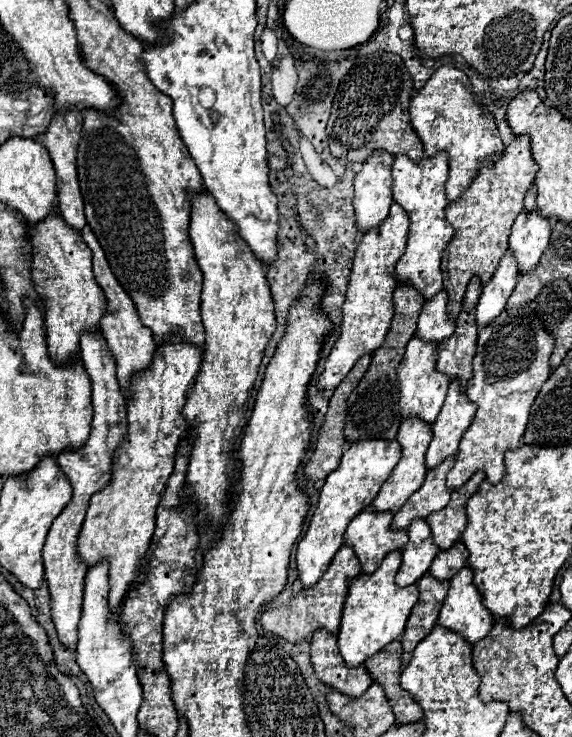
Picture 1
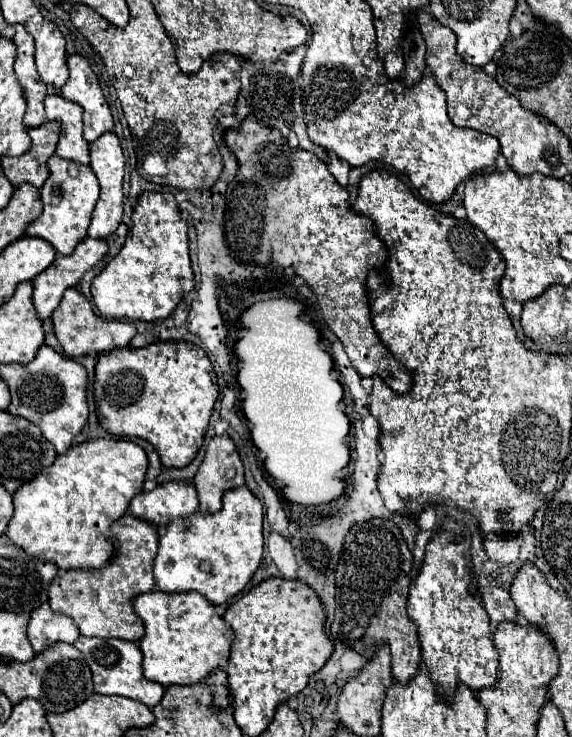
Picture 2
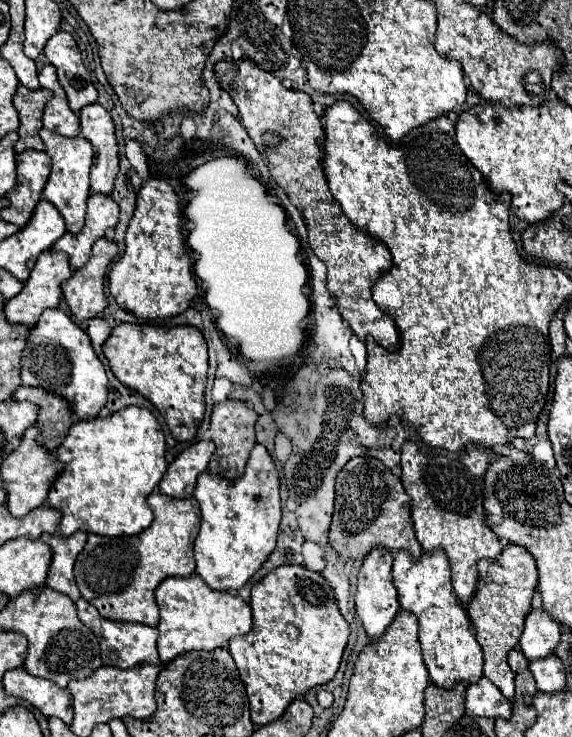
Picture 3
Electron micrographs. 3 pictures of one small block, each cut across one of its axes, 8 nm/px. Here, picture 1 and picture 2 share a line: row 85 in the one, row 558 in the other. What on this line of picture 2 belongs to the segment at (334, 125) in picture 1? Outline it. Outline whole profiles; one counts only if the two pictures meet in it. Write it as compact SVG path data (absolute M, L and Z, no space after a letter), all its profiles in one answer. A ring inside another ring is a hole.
M370 520L356 524L346 540L336 568L336 618L330 638L372 660L382 644L390 648L392 676L406 684L420 668L420 644L414 622L406 614L412 584L412 552L392 520Z

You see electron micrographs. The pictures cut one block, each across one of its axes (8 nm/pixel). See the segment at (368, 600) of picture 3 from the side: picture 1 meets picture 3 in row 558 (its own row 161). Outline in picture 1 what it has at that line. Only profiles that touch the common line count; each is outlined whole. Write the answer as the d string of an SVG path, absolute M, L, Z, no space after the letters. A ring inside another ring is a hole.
M378 150L354 176L354 210L360 232L376 228L388 216L392 204L392 160L390 152Z

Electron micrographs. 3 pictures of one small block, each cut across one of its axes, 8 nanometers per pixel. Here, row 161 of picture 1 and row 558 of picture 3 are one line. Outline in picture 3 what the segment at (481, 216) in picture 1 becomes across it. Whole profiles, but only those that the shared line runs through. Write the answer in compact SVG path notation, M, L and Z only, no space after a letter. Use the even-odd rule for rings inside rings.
M508 544L496 560L478 562L480 578L474 600L466 606L468 618L476 630L476 640L484 652L484 676L498 686L498 690L512 702L514 700L514 674L508 666L508 652L516 648L526 614L530 612L530 600L536 592L536 562L530 552L520 546Z

